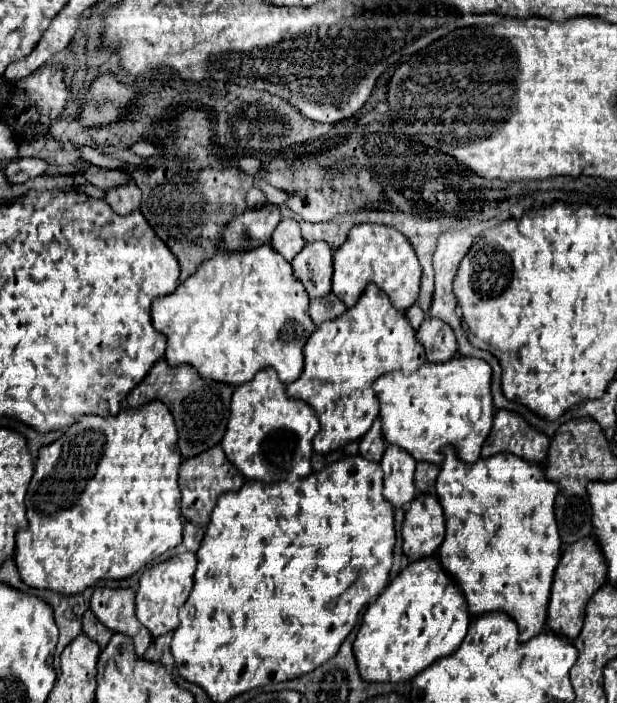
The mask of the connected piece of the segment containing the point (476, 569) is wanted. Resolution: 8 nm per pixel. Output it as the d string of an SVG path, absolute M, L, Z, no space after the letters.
M445 446L441 452L445 454L445 460L435 488L445 512L447 534L437 552L439 562L459 582L471 614L493 610L507 612L519 626L519 640L527 642L529 638L541 634L547 626L551 578L561 558L561 538L553 512L557 486L555 482L547 482L547 478L543 478L541 464L535 466L535 462L523 462L523 458L515 458L515 454L503 452L491 458L479 458L469 466L459 460L455 446Z

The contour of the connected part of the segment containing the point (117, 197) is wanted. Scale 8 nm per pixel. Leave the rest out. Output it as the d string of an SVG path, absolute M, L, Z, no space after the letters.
M127 180L121 186L115 188L107 188L105 190L105 202L117 212L117 214L129 214L135 208L139 208L141 204L141 190L137 188L135 180Z

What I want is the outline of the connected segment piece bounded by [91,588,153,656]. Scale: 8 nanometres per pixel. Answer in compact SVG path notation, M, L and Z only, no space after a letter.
M95 588L93 598L91 598L91 610L99 618L99 622L105 624L109 630L123 632L123 634L131 636L133 642L135 642L137 656L145 654L153 636L151 636L149 630L145 630L145 626L135 616L135 592L131 588Z

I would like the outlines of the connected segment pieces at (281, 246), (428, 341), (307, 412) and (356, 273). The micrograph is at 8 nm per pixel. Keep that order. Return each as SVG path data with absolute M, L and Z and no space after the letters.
M283 218L279 226L275 228L275 234L271 236L271 246L291 262L305 246L305 240L299 230L299 222L291 218Z
M425 318L417 338L425 346L429 362L445 362L457 354L455 332L445 322L439 322L439 318Z
M271 368L259 370L251 382L237 386L231 398L231 414L221 446L227 458L247 480L277 482L289 474L305 478L311 474L313 438L319 432L315 410L297 398L289 398L285 384Z
M355 224L343 246L335 250L333 258L333 292L351 308L359 294L369 282L375 282L387 292L397 310L407 310L415 304L419 294L421 266L407 236L399 234L397 228L385 224Z

